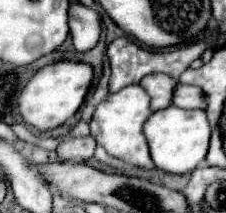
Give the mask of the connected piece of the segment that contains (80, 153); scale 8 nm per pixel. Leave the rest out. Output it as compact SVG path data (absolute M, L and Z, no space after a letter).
M64 138L64 142L58 146L58 158L62 162L86 162L94 156L96 142L94 138Z

